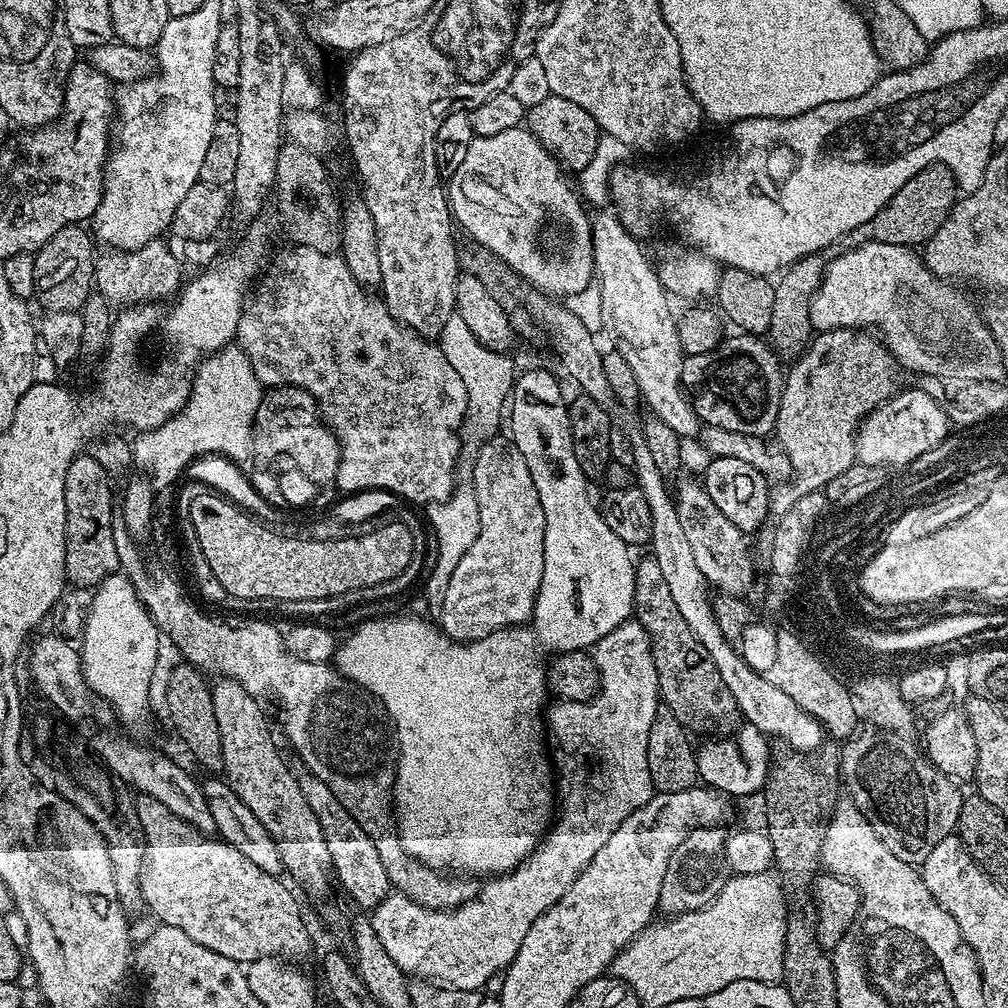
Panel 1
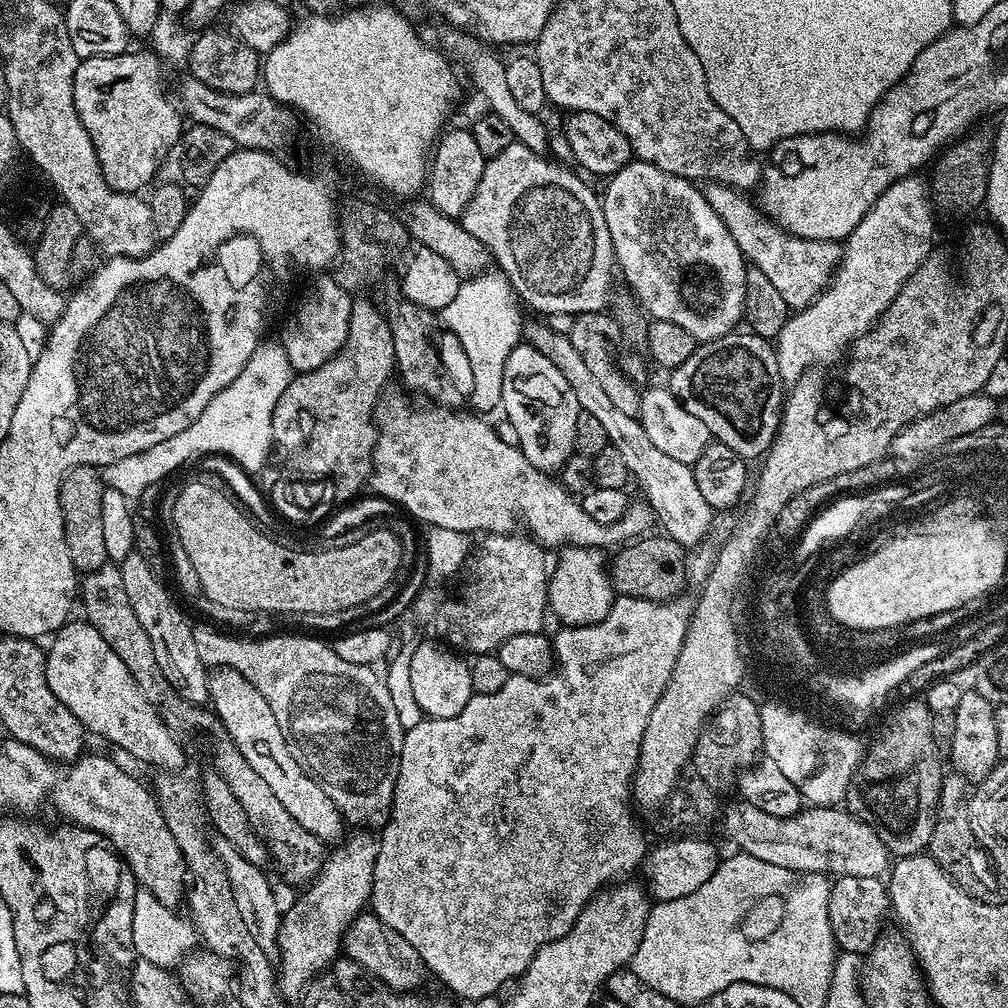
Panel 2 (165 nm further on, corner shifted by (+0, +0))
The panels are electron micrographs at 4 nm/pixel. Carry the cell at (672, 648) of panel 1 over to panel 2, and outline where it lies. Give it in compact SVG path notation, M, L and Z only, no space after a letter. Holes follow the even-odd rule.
M735 694L716 709L704 725L693 750L691 767L698 775L713 787L716 794L721 794L728 787L737 783L741 772L751 769L761 755L764 739L760 721L760 704L748 696Z

